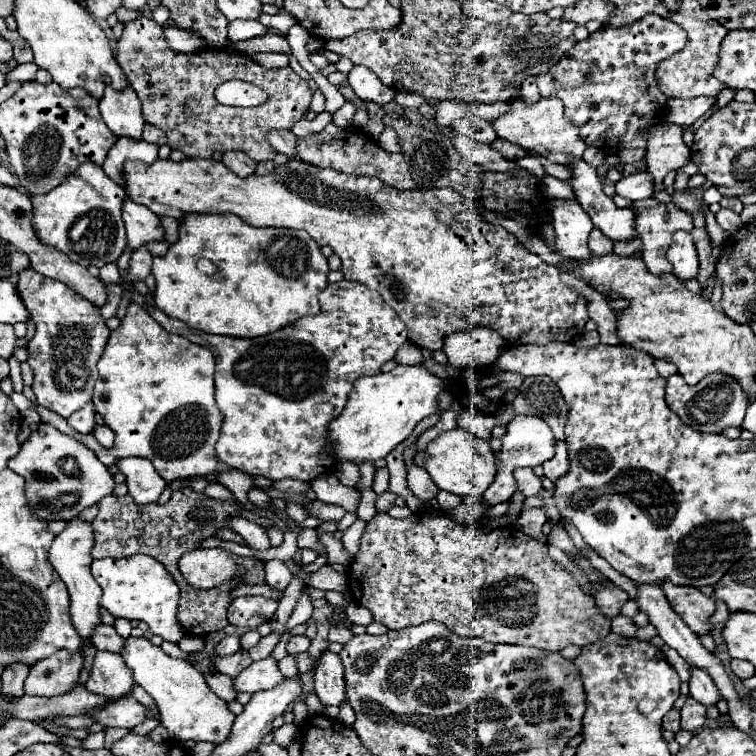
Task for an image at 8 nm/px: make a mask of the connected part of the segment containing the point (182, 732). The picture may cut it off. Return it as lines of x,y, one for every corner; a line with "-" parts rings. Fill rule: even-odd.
127,637
121,657
125,665
135,671
133,679
155,699
161,713
161,723
169,731
171,739
179,743
187,739
211,741
215,745
227,739
235,715
229,711
227,703
209,689
203,673
189,661
171,659
161,651
161,647
155,647
145,637

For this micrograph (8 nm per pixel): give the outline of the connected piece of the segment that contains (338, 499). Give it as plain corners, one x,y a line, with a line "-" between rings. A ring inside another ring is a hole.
323,475
323,477
315,478
311,482
311,488
318,500
345,507
349,513
357,511
359,493
355,489
345,487
335,475

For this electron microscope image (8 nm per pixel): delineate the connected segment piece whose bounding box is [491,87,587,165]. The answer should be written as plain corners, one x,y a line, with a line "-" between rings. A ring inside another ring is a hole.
513,87
513,97
507,101
507,105
509,105
509,111
491,121
491,125
499,137
503,137
515,145
521,145
525,149
537,151
537,153
545,155
549,161
559,163
559,165
567,165
569,155
573,155
573,157
583,155
583,149
587,145
581,141
577,127
571,125
563,117
563,103
559,99
541,97
537,103
527,103
521,97
519,87

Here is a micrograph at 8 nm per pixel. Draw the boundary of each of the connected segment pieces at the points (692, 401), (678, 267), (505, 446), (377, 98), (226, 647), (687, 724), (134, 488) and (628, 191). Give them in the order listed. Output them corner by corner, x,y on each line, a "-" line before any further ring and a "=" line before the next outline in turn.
677,373
667,381
665,399
671,411
677,413
683,423
687,423
695,431
705,433
719,433
725,427
741,427
745,409
749,405
749,397
743,393
743,387
725,373
709,373
697,385
687,385
=
677,231
673,235
667,259
673,265
673,275
679,277
679,281
685,283
689,279
697,279
697,251
689,233
=
517,415
505,425
505,435
501,437
501,451
495,453
495,465
497,465
497,475
495,481
489,485
489,489
483,493
483,501
487,505
503,503
509,501
511,495
515,493
515,479
513,471
519,467
535,467
543,465
547,459
555,455
555,437
549,429
549,425
541,417
531,417
531,415
=
353,65
349,71
349,85
355,91
355,95
363,101
375,101
379,105
385,105
395,99
395,89
385,87
371,69
365,65
=
231,635
231,637
225,637
223,641
219,641
219,645
217,645
215,651
213,651
213,657
227,657
227,655
237,653
239,649
241,649
241,645
239,645
239,637
=
689,699
681,709
681,729
685,731
697,731
705,723
705,705
699,705
697,701
=
145,457
117,459
115,465
125,475
125,479
127,479
125,485
129,489
129,495
133,497
133,501
137,505
155,503
159,499
159,495
163,493
163,489
167,487
167,481
163,481
163,477
159,477
159,473
151,465
151,461
=
647,171
625,175
621,181
615,183
615,191
617,195
631,199
631,201
647,199
653,195
653,177

